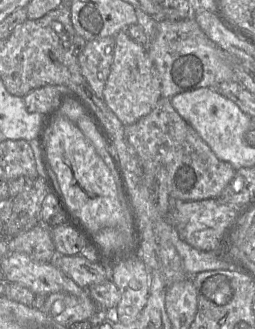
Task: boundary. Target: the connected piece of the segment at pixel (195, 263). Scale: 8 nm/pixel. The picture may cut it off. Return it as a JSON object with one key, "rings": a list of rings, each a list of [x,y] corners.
{"rings":[[[179,237],[175,248],[181,257],[184,270],[189,276],[212,270],[233,270],[233,267],[217,256],[214,251],[198,250]]]}

